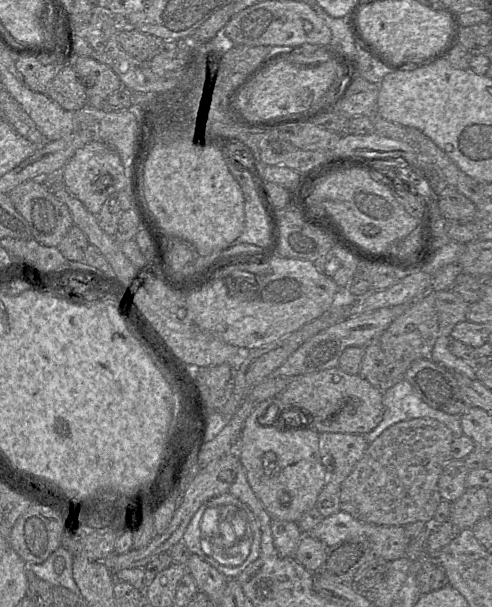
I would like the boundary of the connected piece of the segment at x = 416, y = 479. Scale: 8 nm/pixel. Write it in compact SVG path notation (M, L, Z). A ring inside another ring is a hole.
M416 418L400 421L386 429L369 444L363 457L340 484L340 510L354 519L380 526L406 526L414 522L433 523L442 498L438 491L438 479L445 464L452 460L452 431L432 418Z

